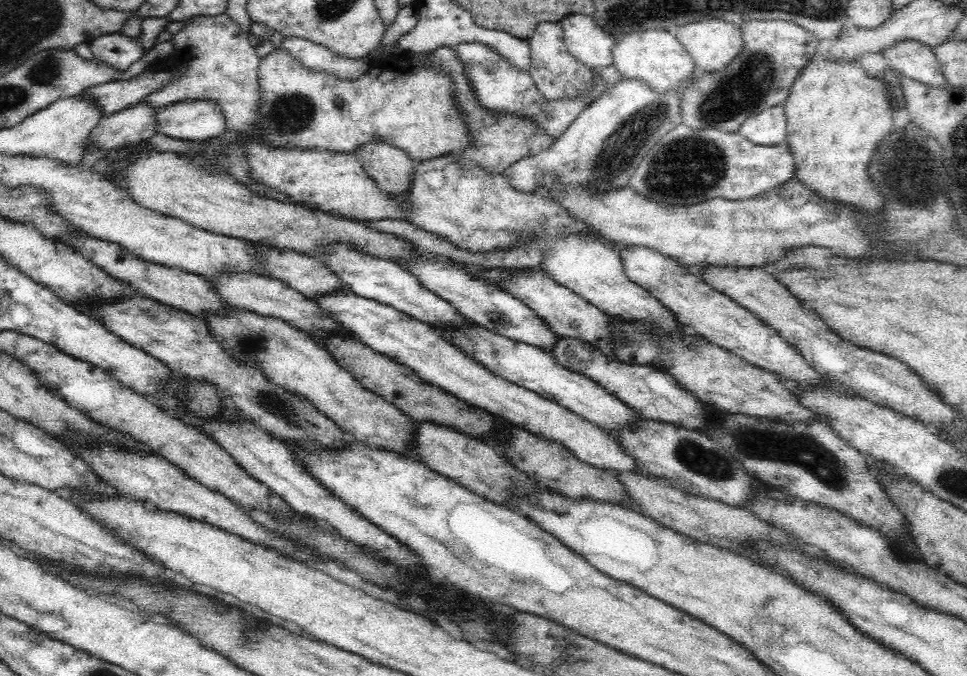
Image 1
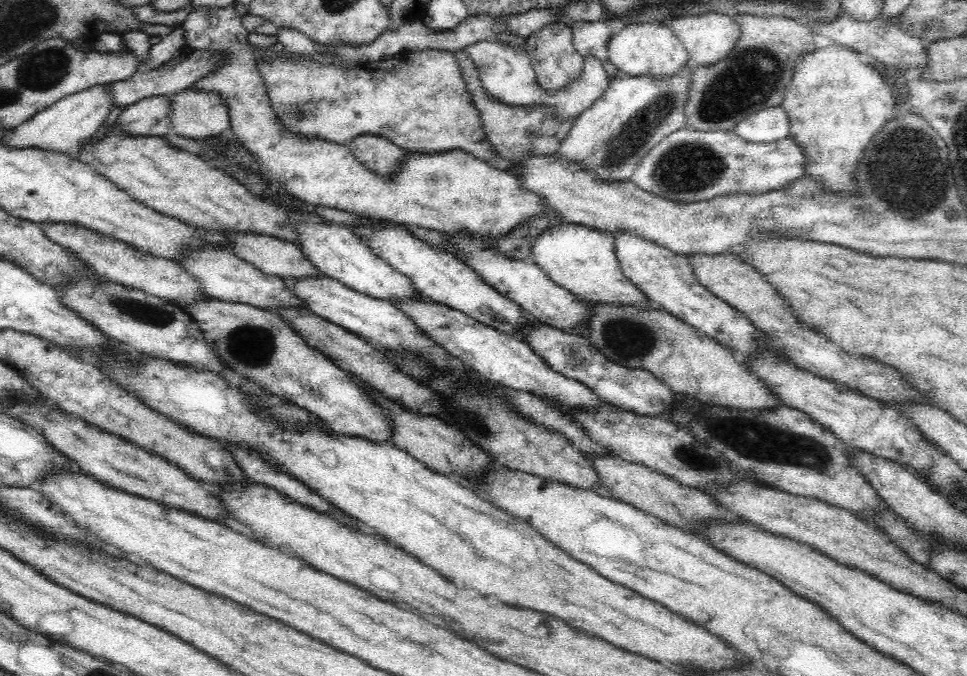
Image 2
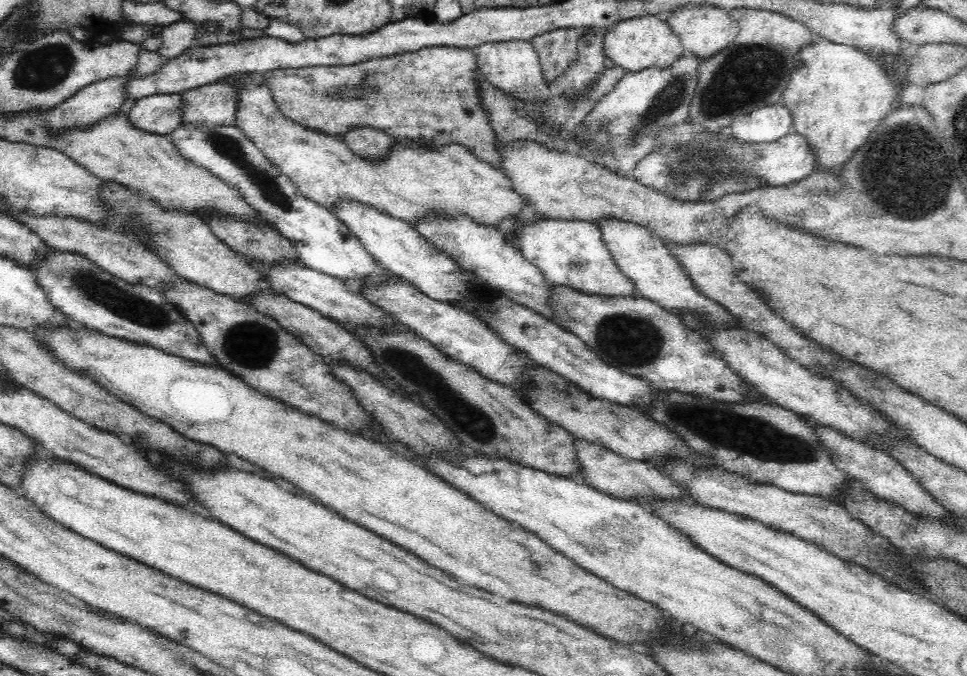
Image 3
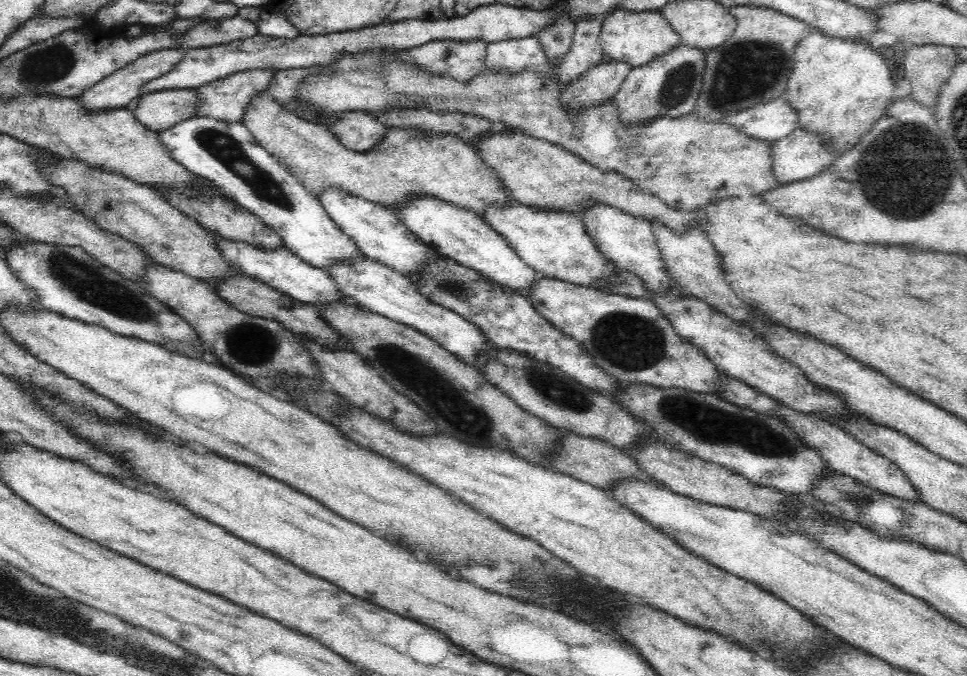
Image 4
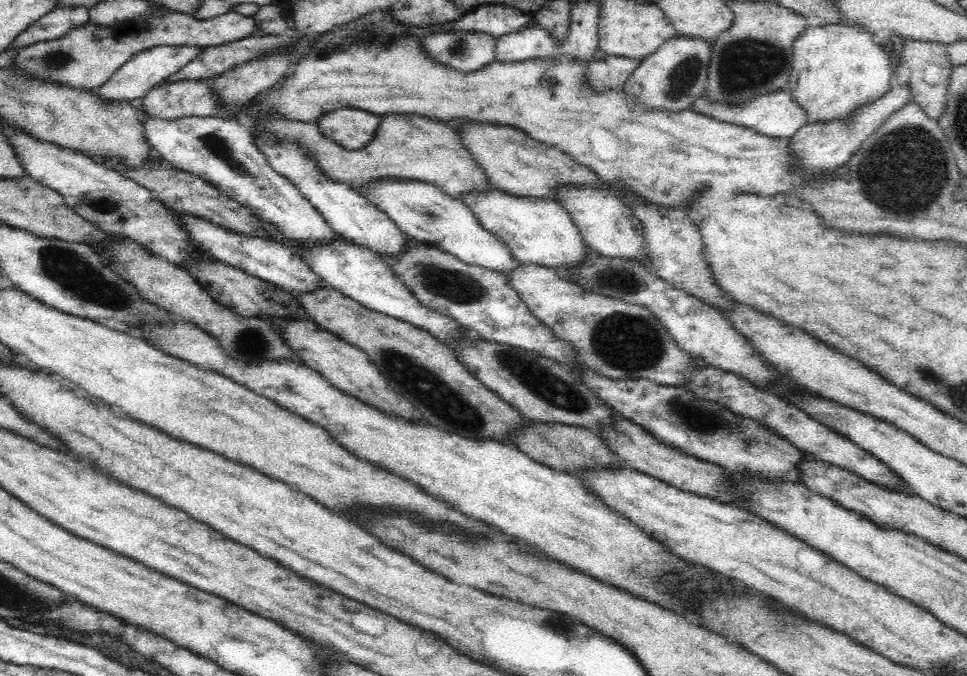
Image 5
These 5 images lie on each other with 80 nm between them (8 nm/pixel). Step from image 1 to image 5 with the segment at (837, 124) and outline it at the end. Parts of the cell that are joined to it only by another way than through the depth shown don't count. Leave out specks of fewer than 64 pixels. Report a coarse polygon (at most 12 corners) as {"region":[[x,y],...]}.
{"region":[[807,25],[788,89],[809,123],[892,88],[894,57],[862,26]]}

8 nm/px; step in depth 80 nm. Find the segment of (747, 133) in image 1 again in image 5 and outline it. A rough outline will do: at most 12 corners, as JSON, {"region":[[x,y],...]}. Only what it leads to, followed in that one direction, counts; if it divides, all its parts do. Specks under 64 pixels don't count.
{"region":[[788,88],[740,104],[705,91],[690,110],[772,139],[809,124]]}

